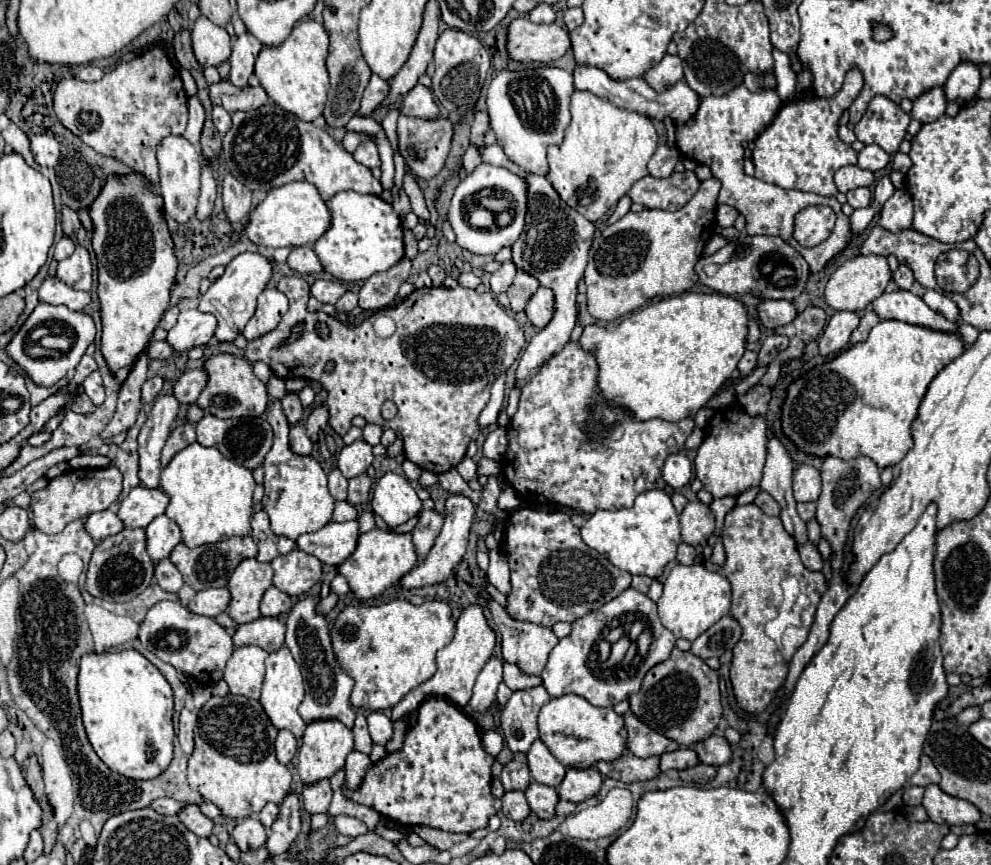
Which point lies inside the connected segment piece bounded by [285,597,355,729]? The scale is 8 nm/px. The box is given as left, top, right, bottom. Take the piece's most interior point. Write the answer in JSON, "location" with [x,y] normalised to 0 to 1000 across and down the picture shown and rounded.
{"location":[330,794]}

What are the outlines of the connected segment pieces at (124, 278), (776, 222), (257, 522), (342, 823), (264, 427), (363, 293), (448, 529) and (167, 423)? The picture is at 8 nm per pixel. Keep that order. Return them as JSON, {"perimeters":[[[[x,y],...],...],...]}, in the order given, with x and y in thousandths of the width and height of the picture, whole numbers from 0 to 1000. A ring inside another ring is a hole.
{"perimeters":[[[[142,200],[108,202],[98,230],[90,239],[94,255],[94,290],[98,297],[98,341],[102,350],[102,408],[112,429],[132,422],[148,401],[162,364],[171,355],[171,339],[179,316],[175,276],[164,251],[164,228],[154,223]]],[[[752,98],[742,101],[742,105],[730,110],[730,112],[705,112],[705,124],[701,133],[691,140],[689,145],[681,147],[681,168],[687,175],[691,184],[699,184],[707,191],[713,191],[728,209],[728,221],[724,228],[724,235],[734,235],[746,242],[748,249],[754,253],[752,267],[756,272],[786,272],[794,281],[798,281],[816,304],[818,313],[830,313],[832,306],[845,297],[849,290],[853,290],[859,281],[859,260],[857,251],[851,249],[849,236],[843,228],[828,228],[822,223],[810,223],[810,221],[800,221],[800,218],[788,218],[784,214],[776,214],[768,207],[754,205],[750,198],[750,163],[752,161],[762,161],[784,133],[788,124],[788,114],[780,103],[768,103],[764,108],[758,108]],[[816,237],[837,237],[843,249],[845,258],[837,276],[826,281],[824,286],[810,286],[802,279],[800,274],[800,255],[806,244],[810,244]]],[[[259,591],[253,600],[253,621],[257,623],[259,632],[261,632],[261,642],[259,649],[263,651],[271,651],[282,642],[290,642],[292,637],[298,635],[298,628],[290,621],[280,621],[277,616],[273,616],[271,612],[271,598],[267,591]]],[[[342,942],[338,945],[338,954],[340,954],[340,961],[350,965],[350,968],[360,968],[360,965],[366,965],[366,963],[372,963],[370,954],[358,945],[350,945],[350,942]]],[[[207,480],[199,489],[199,512],[205,517],[221,519],[231,533],[245,538],[249,542],[259,542],[275,514],[275,498],[267,482],[243,482],[243,484],[221,484],[217,480]]],[[[407,297],[395,311],[374,318],[362,336],[362,355],[372,360],[382,360],[391,355],[401,343],[403,332],[411,325],[413,313],[415,313],[415,302],[413,297]]],[[[453,572],[449,579],[449,605],[447,612],[437,630],[437,635],[433,637],[431,646],[423,653],[419,653],[405,672],[403,676],[407,676],[409,681],[417,681],[417,679],[429,679],[429,676],[437,676],[437,674],[447,674],[455,660],[459,658],[459,653],[465,649],[469,635],[471,635],[471,621],[473,621],[473,612],[477,607],[477,598],[479,598],[479,584],[475,582],[473,575],[469,572]]],[[[175,457],[158,459],[148,480],[148,487],[140,498],[140,505],[138,505],[140,554],[142,554],[142,561],[148,565],[160,563],[160,547],[162,547],[160,526],[166,514],[166,508],[171,505],[177,491],[179,475],[181,475],[181,466]]]]}

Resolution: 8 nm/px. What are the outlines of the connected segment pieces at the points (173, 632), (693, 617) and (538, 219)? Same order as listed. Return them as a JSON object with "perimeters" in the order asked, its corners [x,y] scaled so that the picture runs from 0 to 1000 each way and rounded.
{"perimeters":[[[[160,695],[148,706],[144,720],[140,723],[140,741],[162,764],[197,783],[203,778],[225,776],[229,762],[235,755],[233,736],[223,723],[217,720],[217,716],[191,709],[189,702],[177,695]]],[[[683,653],[677,658],[673,672],[669,674],[669,688],[663,695],[665,702],[665,713],[667,720],[681,734],[681,736],[689,736],[693,741],[701,741],[709,729],[713,729],[719,720],[724,720],[728,713],[736,711],[736,702],[738,702],[738,676],[736,672],[719,660],[713,660],[709,653]]],[[[530,202],[534,212],[534,242],[530,253],[528,272],[522,276],[522,281],[516,286],[522,311],[538,318],[548,332],[558,334],[560,339],[560,364],[556,373],[546,380],[530,401],[522,431],[520,431],[520,445],[528,450],[552,420],[558,410],[562,410],[570,397],[574,394],[574,387],[582,373],[582,327],[588,323],[588,313],[592,309],[592,297],[600,269],[600,260],[592,255],[588,249],[576,244],[572,235],[568,235],[562,225],[562,221],[556,216],[556,212],[546,202]]]]}

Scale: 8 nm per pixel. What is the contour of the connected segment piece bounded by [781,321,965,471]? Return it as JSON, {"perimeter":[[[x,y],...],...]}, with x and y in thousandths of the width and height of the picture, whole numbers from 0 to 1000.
{"perimeter":[[[887,371],[875,394],[863,397],[839,417],[816,427],[794,447],[788,494],[796,510],[820,528],[879,528],[891,545],[919,519],[919,484],[935,443],[974,406],[968,387],[948,385],[911,371]]]}

